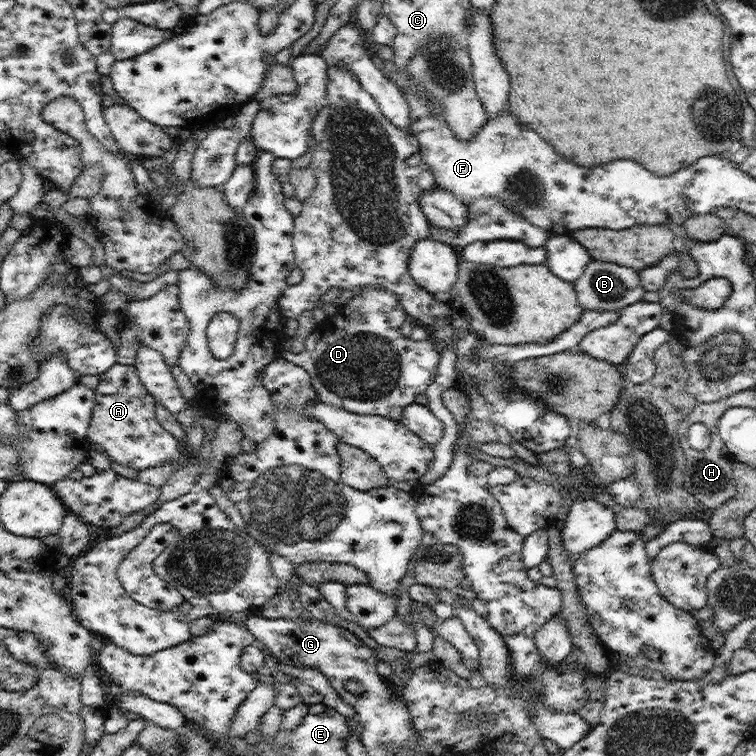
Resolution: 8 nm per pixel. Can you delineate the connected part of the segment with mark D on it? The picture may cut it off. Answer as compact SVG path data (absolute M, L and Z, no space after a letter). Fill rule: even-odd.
M364 287L354 294L346 295L339 302L335 315L328 315L318 323L305 339L305 348L300 353L290 353L290 341L284 341L280 356L296 366L301 366L311 378L319 400L334 408L355 414L377 415L394 421L402 419L402 411L414 403L418 393L424 393L436 378L440 353L432 338L414 341L400 334L407 313L393 292L382 287Z

